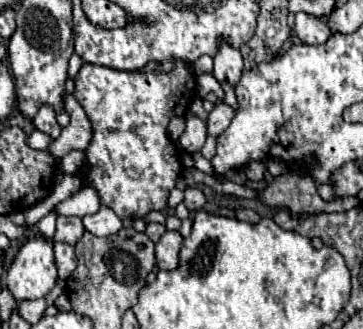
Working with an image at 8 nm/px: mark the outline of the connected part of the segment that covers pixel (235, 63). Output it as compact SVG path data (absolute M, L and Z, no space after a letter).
M222 44L216 58L214 58L214 78L224 84L228 82L230 86L236 86L244 70L242 54L240 50L232 48L230 44Z

